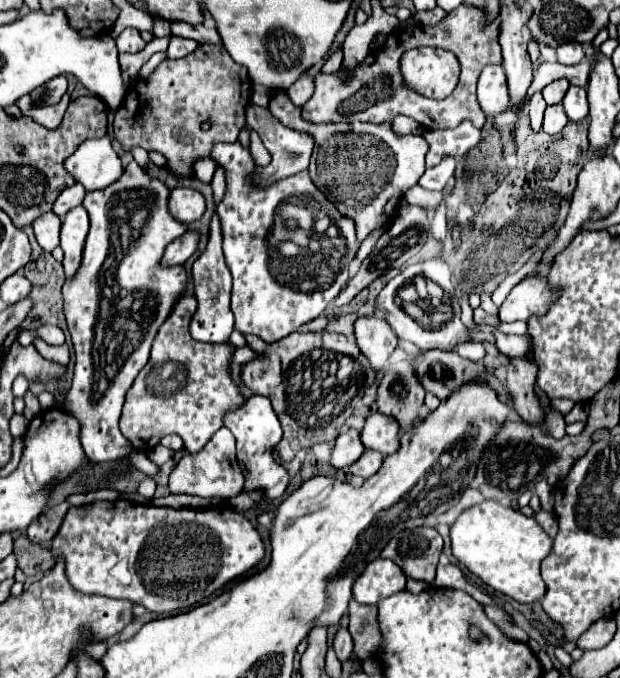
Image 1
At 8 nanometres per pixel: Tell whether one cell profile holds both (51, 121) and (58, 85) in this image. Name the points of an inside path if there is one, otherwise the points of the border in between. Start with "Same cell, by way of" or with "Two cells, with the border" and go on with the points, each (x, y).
Two cells, with the border (30, 95), (32, 103), (34, 105), (50, 106), (53, 104), (58, 104), (61, 101), (61, 98), (65, 95), (65, 93), (67, 93)

